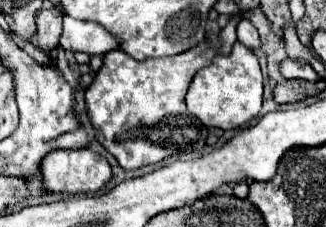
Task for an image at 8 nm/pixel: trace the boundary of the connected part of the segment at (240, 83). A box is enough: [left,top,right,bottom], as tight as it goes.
[186,42,263,130]

